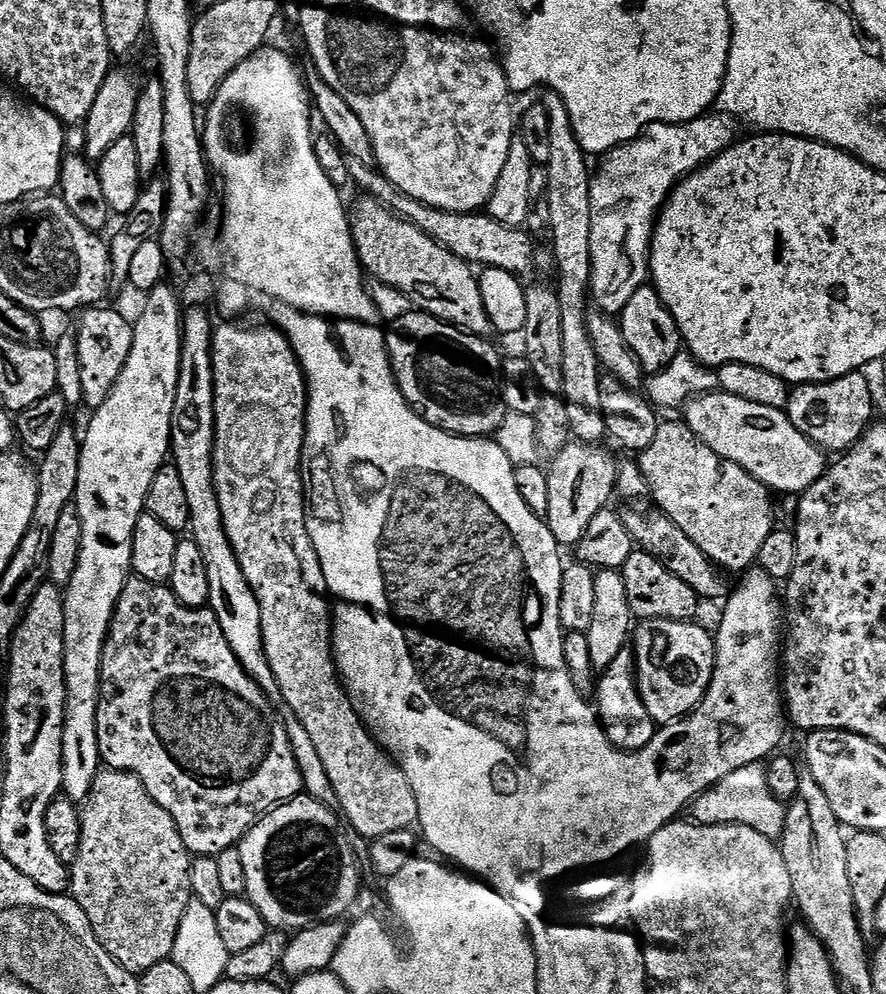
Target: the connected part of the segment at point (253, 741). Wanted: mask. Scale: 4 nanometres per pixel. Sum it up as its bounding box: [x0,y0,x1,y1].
[96,578,305,857]

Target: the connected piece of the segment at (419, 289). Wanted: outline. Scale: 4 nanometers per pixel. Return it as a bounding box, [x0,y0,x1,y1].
[350,195,494,337]

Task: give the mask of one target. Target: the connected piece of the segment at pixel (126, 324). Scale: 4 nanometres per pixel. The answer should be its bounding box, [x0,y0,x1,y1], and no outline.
[74,306,132,409]

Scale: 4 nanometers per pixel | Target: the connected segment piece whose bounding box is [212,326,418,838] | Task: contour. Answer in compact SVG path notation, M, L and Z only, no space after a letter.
M224 326L221 329L219 327L213 333L212 364L216 377L217 422L215 444L217 444L220 449L220 452L215 456L217 498L221 506L221 514L224 516L225 532L229 536L229 541L236 552L242 574L245 575L246 582L253 588L253 592L260 603L264 605L265 621L267 623L274 622L274 630L272 630L272 628L265 629L264 648L270 668L274 672L274 678L277 679L277 684L280 687L282 700L288 703L288 707L286 707L287 711L296 716L298 722L300 722L302 726L306 728L307 733L310 734L314 746L317 747L318 755L322 758L322 764L326 768L326 774L329 775L330 782L337 792L339 811L343 813L346 820L346 815L348 815L348 820L352 823L350 824L351 831L357 832L367 838L375 838L382 834L394 834L394 830L412 828L413 825L417 823L416 815L418 814L418 802L414 798L414 790L410 786L410 782L406 782L406 774L402 774L402 770L396 765L396 761L376 743L376 739L374 739L372 733L368 731L367 724L361 720L360 715L354 710L352 703L348 701L348 690L341 681L340 673L336 671L336 657L332 655L334 612L330 607L330 593L326 586L324 571L318 562L318 554L314 550L312 539L308 533L308 522L310 519L308 513L308 494L306 491L306 476L302 471L302 461L306 456L308 385L300 360L292 348L292 343L287 336L284 335L282 330L277 327L270 326L270 328L268 328L262 326L260 328L242 328L240 326Z

